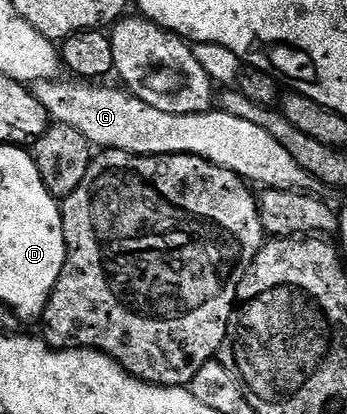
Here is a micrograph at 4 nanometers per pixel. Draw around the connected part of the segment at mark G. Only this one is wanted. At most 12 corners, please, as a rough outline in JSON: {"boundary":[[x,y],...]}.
{"boundary":[[35,85],[97,149],[197,156],[249,185],[313,187],[274,134],[223,110],[162,114],[119,87]]}

